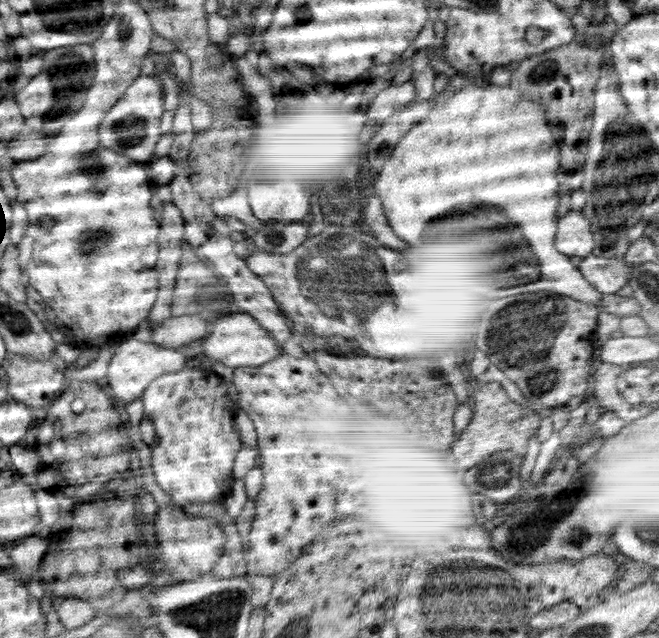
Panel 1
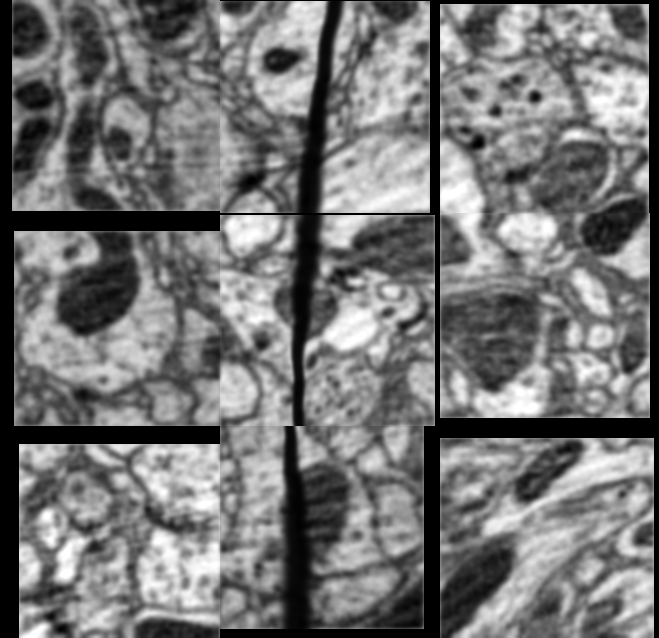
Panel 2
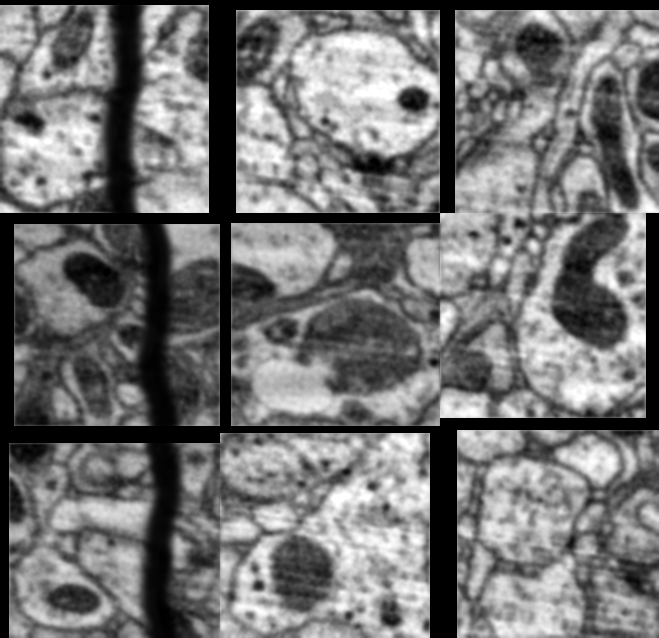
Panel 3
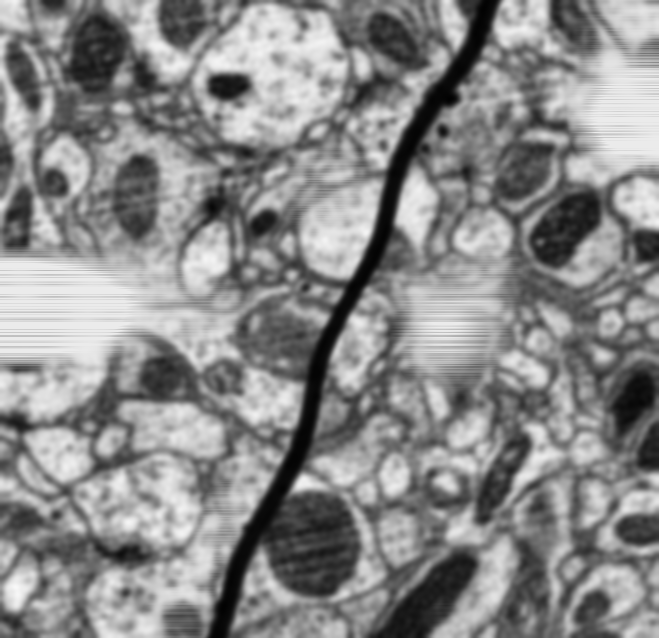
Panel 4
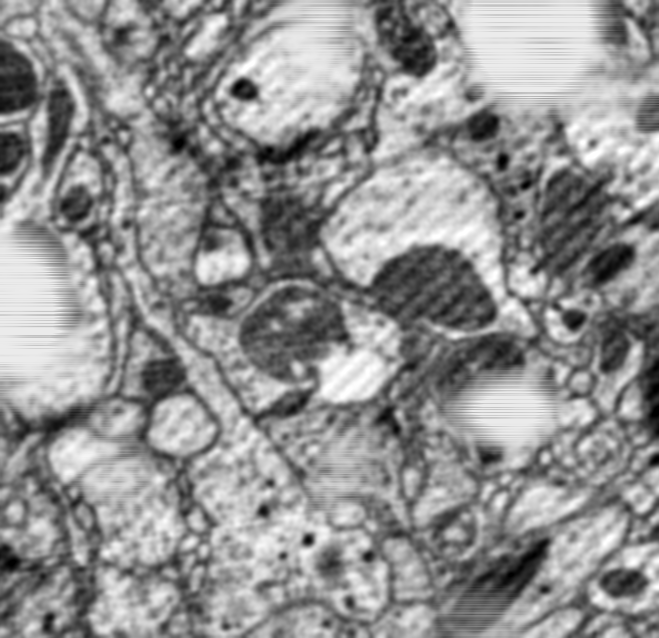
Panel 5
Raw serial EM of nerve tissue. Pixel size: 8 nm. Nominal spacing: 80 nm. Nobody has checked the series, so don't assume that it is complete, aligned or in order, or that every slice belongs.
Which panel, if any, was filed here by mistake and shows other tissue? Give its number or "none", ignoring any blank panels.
none

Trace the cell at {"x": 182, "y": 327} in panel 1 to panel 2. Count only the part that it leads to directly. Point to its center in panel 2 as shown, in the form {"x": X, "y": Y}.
{"x": 171, "y": 402}

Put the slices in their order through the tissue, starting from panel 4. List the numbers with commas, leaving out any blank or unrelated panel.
4, 2, 3, 5, 1

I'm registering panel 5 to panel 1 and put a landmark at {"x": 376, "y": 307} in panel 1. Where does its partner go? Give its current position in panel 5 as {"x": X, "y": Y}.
{"x": 328, "y": 352}

